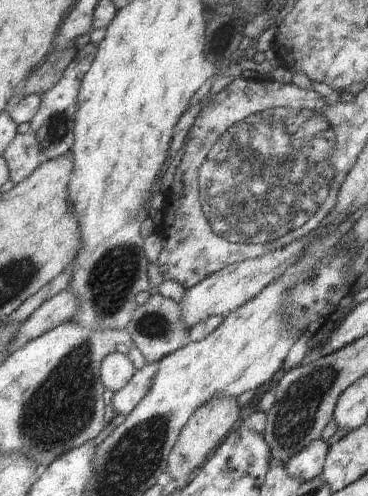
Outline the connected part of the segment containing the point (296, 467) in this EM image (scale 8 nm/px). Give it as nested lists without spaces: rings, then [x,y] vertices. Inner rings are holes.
[[[321,439],[313,440],[296,452],[284,464],[285,472],[295,480],[311,480],[322,472],[328,445]]]

